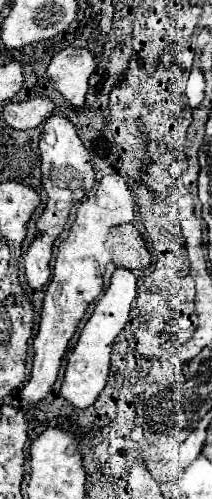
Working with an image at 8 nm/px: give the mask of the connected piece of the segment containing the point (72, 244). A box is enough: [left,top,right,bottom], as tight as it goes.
[21,174,135,402]

